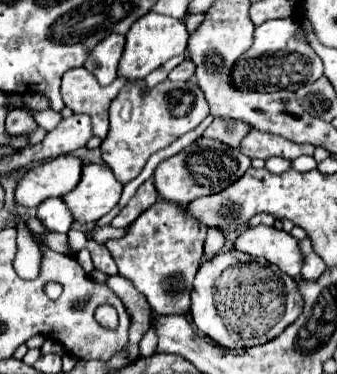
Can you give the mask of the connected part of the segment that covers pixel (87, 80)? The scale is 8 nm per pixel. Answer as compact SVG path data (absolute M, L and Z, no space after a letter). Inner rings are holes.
M86 68L68 70L62 78L62 100L64 104L78 114L88 114L92 118L94 136L106 138L108 134L108 108L110 102L124 88L126 80L116 78L110 86L100 86L94 74Z

